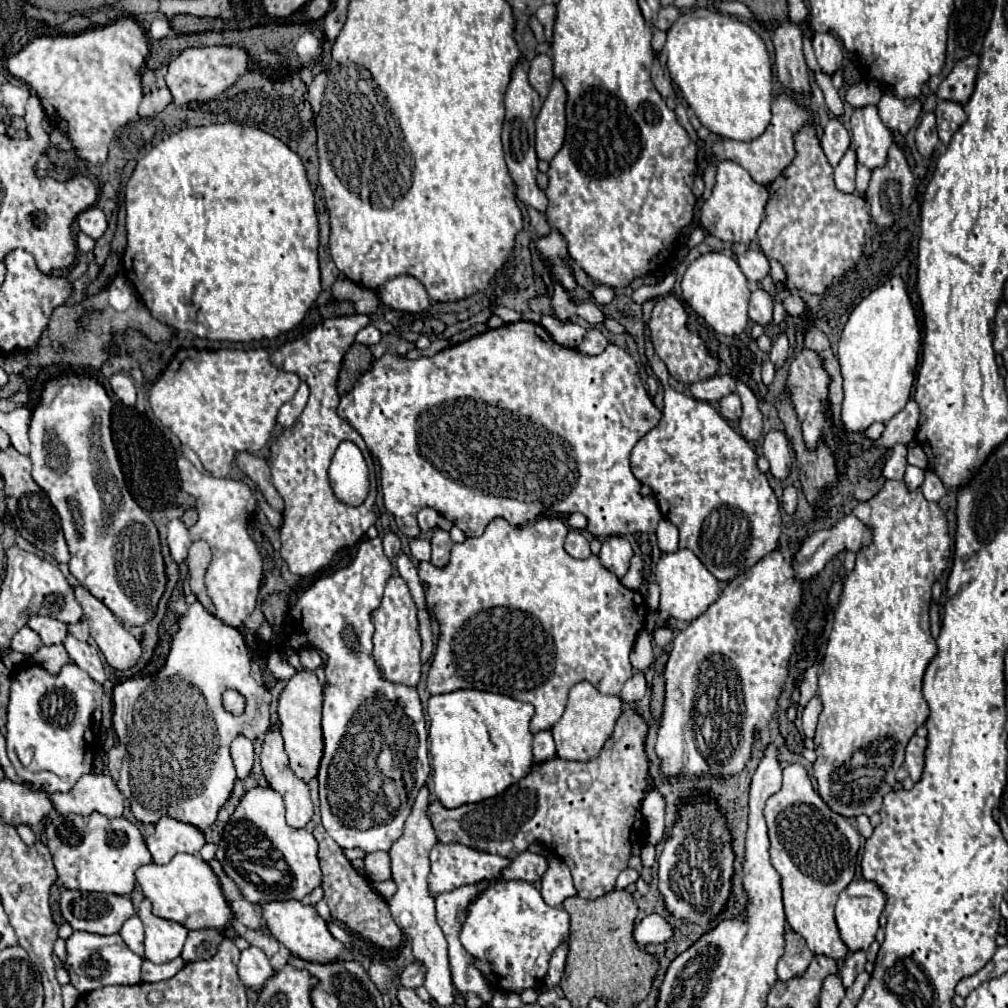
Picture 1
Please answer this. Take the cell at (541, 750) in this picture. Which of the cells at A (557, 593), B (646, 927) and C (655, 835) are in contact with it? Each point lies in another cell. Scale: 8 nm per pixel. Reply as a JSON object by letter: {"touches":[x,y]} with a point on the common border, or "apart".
{"A":{"touches":[542,730]},"B":"apart","C":"apart"}

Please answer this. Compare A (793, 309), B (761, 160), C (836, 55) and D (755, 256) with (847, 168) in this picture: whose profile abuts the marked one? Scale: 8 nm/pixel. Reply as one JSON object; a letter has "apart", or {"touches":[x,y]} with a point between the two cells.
{"A":"apart","B":"apart","C":"apart","D":"apart"}

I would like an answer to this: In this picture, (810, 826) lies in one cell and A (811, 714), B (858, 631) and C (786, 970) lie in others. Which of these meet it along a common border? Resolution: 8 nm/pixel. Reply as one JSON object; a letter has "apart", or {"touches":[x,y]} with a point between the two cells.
{"A":"apart","B":{"touches":[830,808]},"C":{"touches":[803,938]}}

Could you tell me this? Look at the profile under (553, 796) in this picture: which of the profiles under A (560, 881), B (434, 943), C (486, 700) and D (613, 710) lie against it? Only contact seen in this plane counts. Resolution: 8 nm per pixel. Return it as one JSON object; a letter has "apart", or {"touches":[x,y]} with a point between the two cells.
{"A":{"touches":[568,867]},"B":{"touches":[431,822]},"C":{"touches":[486,798]},"D":{"touches":[601,747]}}

